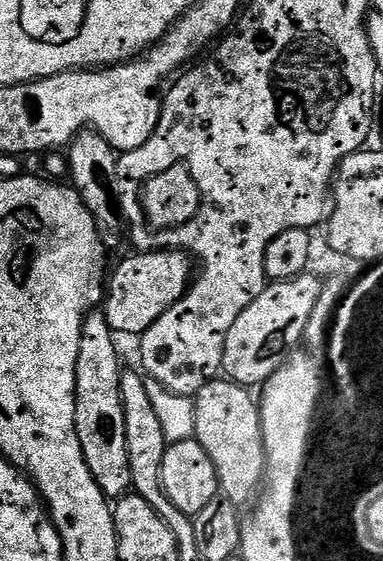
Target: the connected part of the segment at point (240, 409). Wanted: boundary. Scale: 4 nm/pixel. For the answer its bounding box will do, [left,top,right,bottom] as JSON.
[194,381,264,507]

